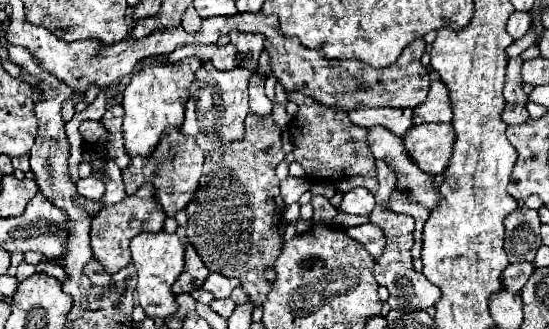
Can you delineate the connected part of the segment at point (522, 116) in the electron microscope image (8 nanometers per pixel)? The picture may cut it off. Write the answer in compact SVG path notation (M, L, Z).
M506 103L506 109L502 113L502 119L508 123L508 125L518 125L518 123L524 123L530 119L526 107L520 107L520 105L510 105Z

